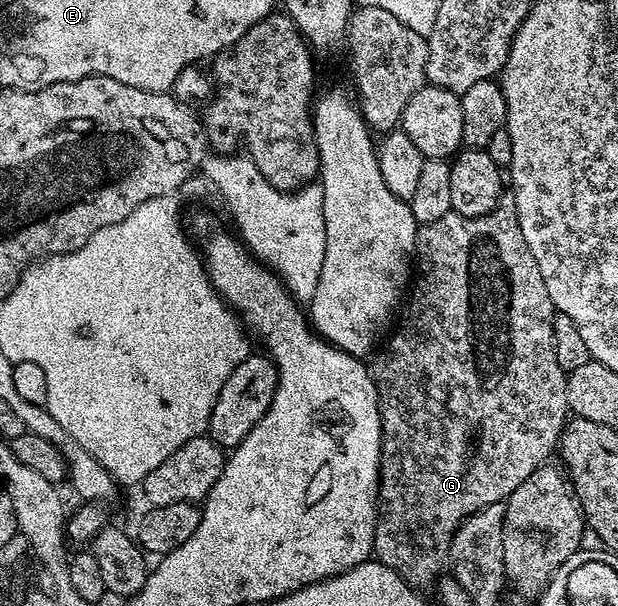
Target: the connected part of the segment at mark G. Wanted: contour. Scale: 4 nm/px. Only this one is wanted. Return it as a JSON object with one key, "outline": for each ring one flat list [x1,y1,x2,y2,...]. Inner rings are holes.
{"outline":[[502,193,497,206,483,216,463,216,450,212,447,216,439,216,439,220,418,225,415,285,412,290,413,299,409,302,409,311,397,335,385,347,382,345,371,358,371,373,381,417,381,484,377,492,373,554,376,561,391,568,410,586,422,588,432,587,446,569,444,558,449,554,453,533,464,518,465,521,472,519,483,508,504,502,511,492,515,492,515,488,519,488,519,484,523,484,523,480,527,480,527,476,531,476,531,472,550,461,549,453,558,449,570,408,567,400,567,371,559,368,559,360,555,357,555,309,551,296,547,296,547,284,543,284,539,264,535,264,535,256,531,256,531,248,527,248,527,240,523,240,523,228,519,228,512,193]]}

